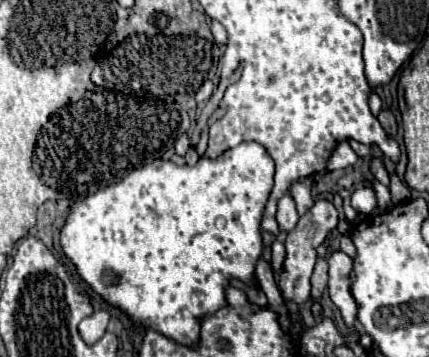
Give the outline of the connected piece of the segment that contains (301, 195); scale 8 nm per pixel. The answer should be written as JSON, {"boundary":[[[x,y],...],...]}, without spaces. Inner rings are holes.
{"boundary":[[[300,177],[296,179],[292,185],[290,185],[290,197],[296,201],[296,209],[298,213],[306,213],[310,207],[312,207],[312,185],[314,185],[314,179],[312,177]]]}

